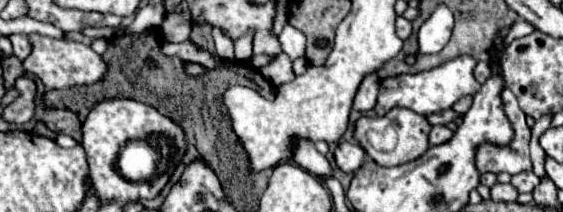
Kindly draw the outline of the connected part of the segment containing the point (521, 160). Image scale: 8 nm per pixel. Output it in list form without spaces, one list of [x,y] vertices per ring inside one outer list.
[[[505,88],[501,96],[503,96],[505,114],[511,120],[513,130],[515,130],[515,138],[509,146],[481,146],[477,150],[475,164],[481,174],[483,172],[493,172],[493,174],[509,172],[513,176],[513,174],[533,168],[531,158],[529,158],[531,128],[525,122],[525,114],[517,104],[515,94],[509,88]]]

